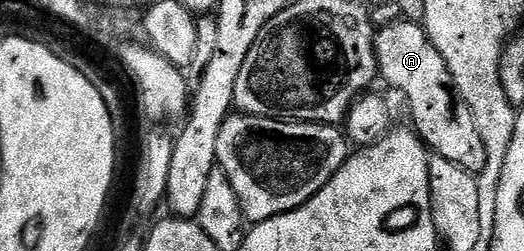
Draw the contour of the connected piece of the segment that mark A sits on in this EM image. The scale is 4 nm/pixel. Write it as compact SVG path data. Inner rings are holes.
M397 18L394 24L376 33L373 45L377 55L377 70L380 79L405 95L413 111L413 124L421 141L432 155L448 158L463 170L478 173L487 164L487 150L483 150L483 138L471 122L469 107L460 103L451 87L449 67L425 33L420 23Z

